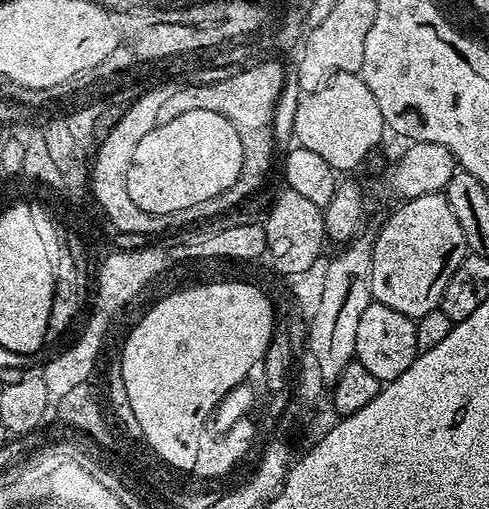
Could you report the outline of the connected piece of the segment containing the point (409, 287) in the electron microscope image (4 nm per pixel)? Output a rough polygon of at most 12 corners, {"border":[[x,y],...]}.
{"border":[[447,195],[372,240],[372,298],[419,318],[469,255]]}

